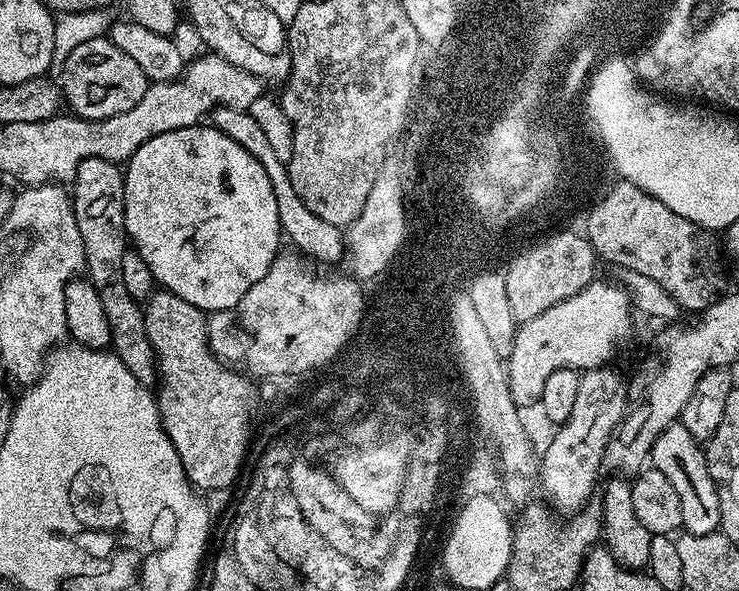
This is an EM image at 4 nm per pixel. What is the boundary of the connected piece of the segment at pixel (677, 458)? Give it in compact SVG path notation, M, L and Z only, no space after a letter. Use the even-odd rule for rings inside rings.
M679 422L670 425L654 442L650 457L651 467L662 470L670 486L678 493L678 503L682 506L682 528L690 534L710 534L720 526L720 503L714 478L710 478L708 460L704 457L701 441L695 440Z

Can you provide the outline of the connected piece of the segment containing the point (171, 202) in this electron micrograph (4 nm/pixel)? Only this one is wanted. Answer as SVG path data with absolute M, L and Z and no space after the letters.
M197 126L195 128L183 128L182 130L170 130L166 134L158 134L150 138L150 142L142 142L135 154L126 161L124 168L124 213L126 214L126 230L134 252L137 252L139 263L150 266L150 274L153 281L163 291L178 294L178 298L186 298L190 306L198 306L206 314L221 312L227 308L235 308L237 302L270 270L277 252L281 251L282 233L278 218L277 203L274 198L273 186L262 164L254 158L253 154L244 150L233 138L219 131L213 126Z

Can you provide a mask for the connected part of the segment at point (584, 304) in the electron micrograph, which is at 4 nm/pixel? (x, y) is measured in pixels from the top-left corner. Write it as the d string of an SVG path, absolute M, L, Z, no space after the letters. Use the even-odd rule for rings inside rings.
M593 279L578 294L542 310L538 318L523 321L517 327L512 349L506 357L510 394L517 406L535 405L542 386L554 370L574 368L587 370L603 368L609 363L612 351L632 332L634 309L628 293L615 282Z

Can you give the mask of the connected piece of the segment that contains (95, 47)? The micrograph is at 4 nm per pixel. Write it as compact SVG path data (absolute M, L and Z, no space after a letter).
M96 36L82 46L74 46L68 56L63 57L64 73L58 83L64 93L64 104L75 115L84 120L101 120L138 106L142 94L146 94L149 81L138 63L129 54L120 50L109 38Z

